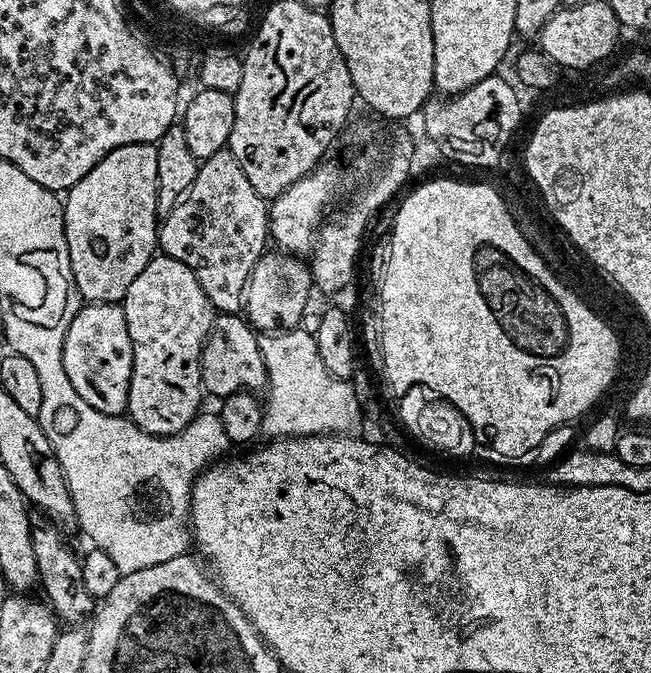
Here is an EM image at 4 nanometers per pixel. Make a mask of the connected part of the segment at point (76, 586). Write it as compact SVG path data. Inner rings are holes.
M38 516L33 519L31 526L31 542L34 546L35 562L37 568L37 577L40 579L41 589L44 588L46 592L45 599L49 602L53 613L64 623L78 622L84 616L91 617L95 613L96 598L92 596L86 588L84 580L84 572L81 566L81 557L70 548L66 542L63 534L60 532L61 528L54 520L46 516Z

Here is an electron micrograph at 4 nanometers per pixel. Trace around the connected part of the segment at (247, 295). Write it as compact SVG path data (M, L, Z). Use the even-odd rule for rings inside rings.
M268 250L260 257L244 293L246 319L253 328L291 330L301 323L308 308L308 295L313 294L314 287L311 267L300 260L303 259L299 255L283 250Z

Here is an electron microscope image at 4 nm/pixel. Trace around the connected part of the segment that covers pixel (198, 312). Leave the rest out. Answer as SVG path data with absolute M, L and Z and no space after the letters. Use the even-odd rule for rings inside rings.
M156 254L146 270L130 282L122 307L132 343L127 415L152 436L182 432L201 407L200 350L214 319L210 298L206 298L202 286L198 286L198 278L194 278L190 266Z

